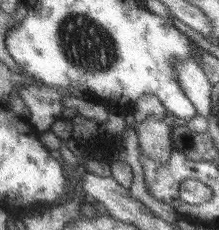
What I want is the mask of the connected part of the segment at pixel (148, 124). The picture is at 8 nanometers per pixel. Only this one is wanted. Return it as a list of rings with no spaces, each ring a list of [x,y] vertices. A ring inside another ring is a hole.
[[[147,116],[145,120],[136,123],[135,132],[140,145],[140,153],[155,159],[157,163],[165,165],[172,154],[171,126],[175,123],[167,123],[165,118],[159,119],[155,116]]]

